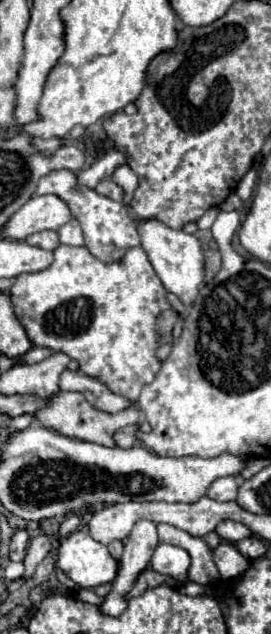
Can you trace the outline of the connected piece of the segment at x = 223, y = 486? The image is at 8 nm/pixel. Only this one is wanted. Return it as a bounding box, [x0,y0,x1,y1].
[207,477,239,501]

